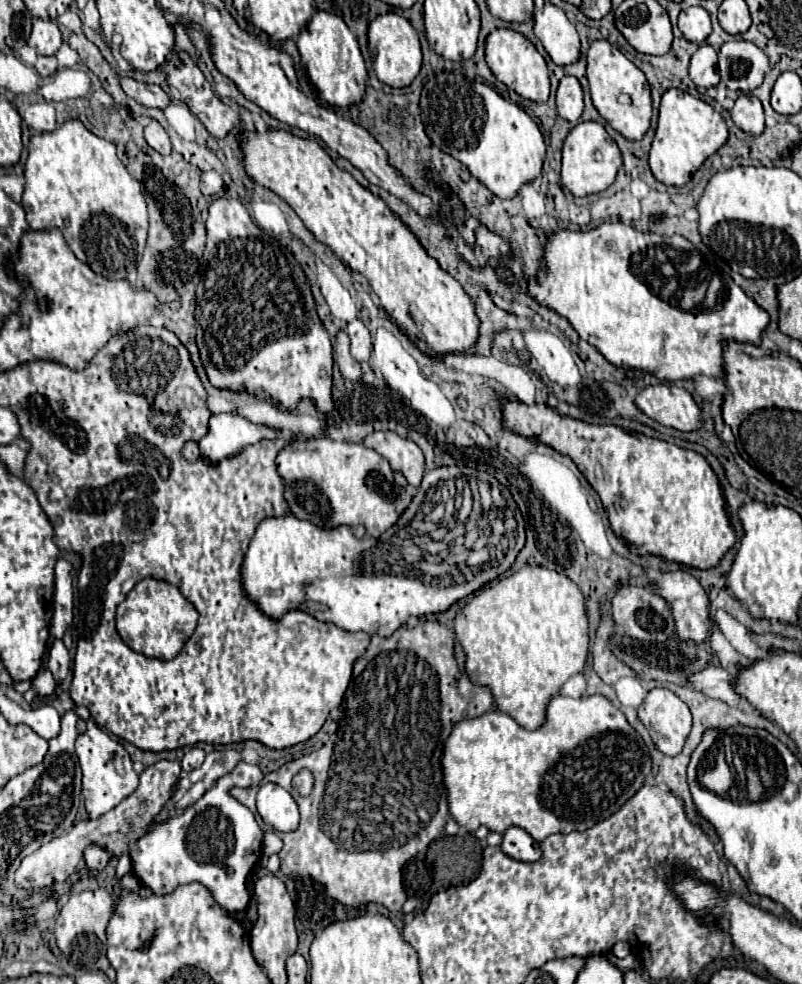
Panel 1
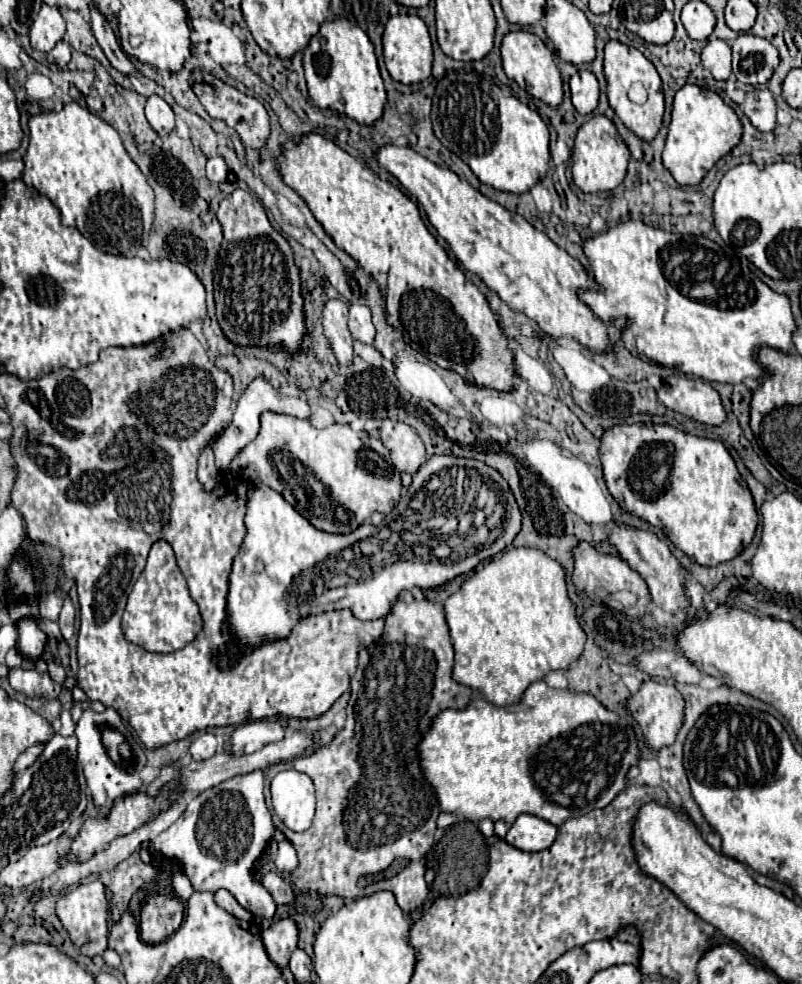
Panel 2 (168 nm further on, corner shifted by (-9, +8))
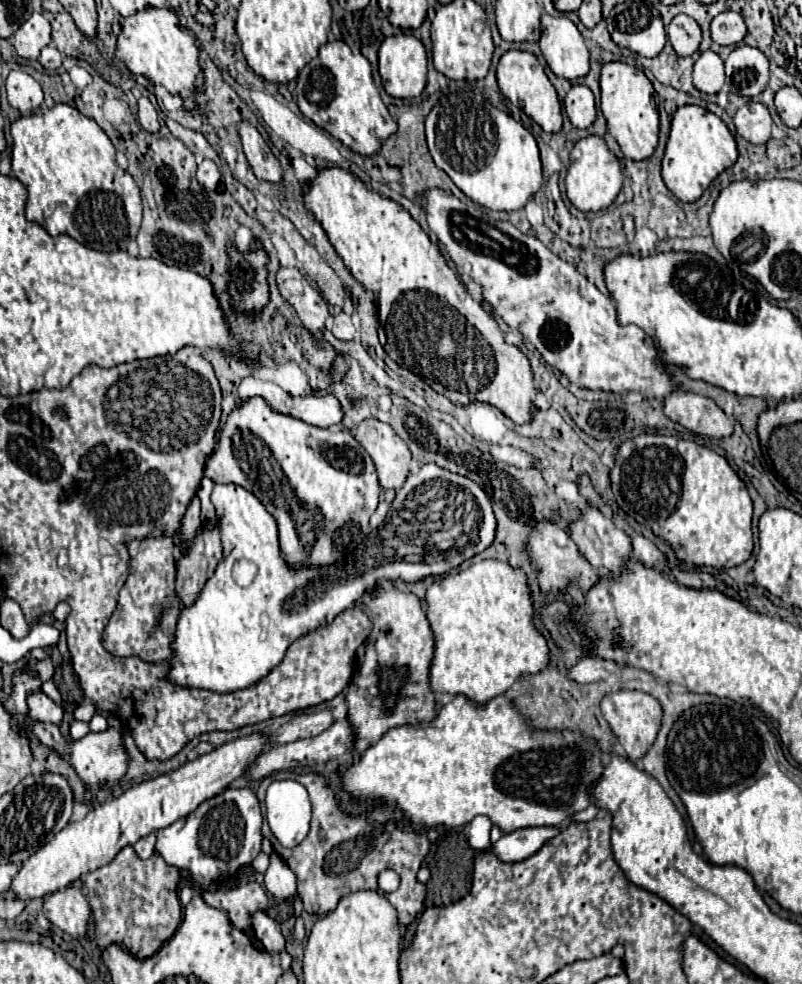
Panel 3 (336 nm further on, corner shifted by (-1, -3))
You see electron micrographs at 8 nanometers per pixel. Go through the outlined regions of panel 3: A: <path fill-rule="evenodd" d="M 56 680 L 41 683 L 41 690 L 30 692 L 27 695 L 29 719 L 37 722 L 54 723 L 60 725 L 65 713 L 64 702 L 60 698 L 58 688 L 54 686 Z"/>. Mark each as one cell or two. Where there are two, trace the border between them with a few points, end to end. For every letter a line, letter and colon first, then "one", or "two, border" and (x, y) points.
A: two, border (41, 688), (46, 695), (63, 706)

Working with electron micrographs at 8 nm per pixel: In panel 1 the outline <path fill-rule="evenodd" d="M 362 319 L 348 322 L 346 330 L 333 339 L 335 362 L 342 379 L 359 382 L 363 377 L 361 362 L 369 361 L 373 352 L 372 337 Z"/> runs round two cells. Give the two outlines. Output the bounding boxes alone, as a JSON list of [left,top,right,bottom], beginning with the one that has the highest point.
[[346,318,373,364],[333,330,363,382]]

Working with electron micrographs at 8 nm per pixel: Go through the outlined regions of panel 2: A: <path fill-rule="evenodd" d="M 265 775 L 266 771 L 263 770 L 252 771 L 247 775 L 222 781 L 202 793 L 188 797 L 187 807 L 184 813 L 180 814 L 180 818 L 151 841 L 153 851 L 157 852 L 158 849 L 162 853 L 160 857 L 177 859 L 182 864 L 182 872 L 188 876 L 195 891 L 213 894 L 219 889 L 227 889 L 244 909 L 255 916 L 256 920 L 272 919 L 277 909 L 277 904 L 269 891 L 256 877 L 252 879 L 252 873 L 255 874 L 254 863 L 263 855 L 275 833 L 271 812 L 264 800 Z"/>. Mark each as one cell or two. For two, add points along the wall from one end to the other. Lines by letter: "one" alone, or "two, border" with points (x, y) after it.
A: one

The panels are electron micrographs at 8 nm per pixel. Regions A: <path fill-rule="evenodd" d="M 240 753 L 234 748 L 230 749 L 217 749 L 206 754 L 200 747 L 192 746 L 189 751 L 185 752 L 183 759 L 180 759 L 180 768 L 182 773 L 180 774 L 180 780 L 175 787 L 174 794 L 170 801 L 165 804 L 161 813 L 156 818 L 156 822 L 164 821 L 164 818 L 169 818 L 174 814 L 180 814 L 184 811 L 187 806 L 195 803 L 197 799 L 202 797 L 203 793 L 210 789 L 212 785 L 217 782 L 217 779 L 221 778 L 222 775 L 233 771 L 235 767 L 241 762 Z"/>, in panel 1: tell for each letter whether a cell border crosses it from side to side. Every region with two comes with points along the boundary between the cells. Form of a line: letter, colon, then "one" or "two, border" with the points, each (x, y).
A: two, border (206, 754), (197, 768), (189, 772), (182, 772)

